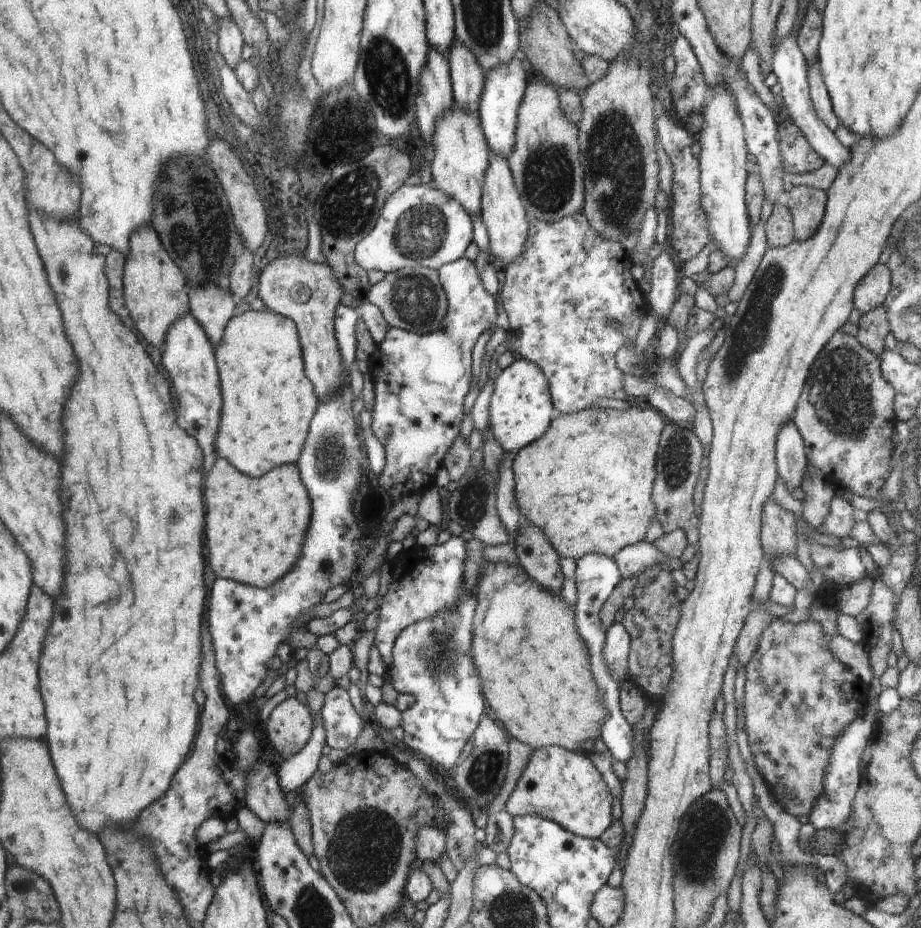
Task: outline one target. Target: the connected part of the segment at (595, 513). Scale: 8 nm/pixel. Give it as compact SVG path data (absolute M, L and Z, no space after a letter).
M633 401L628 409L590 407L578 413L559 413L544 437L512 455L520 515L543 530L560 557L578 560L586 553L613 557L625 546L646 542L657 516L653 498L656 460L661 430L666 424L668 421L659 411L641 408Z

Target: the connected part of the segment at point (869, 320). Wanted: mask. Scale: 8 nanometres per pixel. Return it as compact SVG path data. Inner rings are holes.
M884 305L861 315L856 338L876 356L884 350L884 338L891 332Z

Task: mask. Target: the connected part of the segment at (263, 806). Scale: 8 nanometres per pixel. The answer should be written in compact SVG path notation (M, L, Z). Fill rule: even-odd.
M258 760L252 764L247 778L245 779L245 806L265 823L271 821L286 821L289 818L288 805L285 800L285 794L279 786L279 780L276 772Z

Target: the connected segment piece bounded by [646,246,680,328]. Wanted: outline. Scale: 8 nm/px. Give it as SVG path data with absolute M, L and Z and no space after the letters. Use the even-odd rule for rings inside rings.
M668 247L661 252L658 258L651 264L651 291L646 299L650 307L660 320L661 328L665 324L667 314L673 309L676 296L679 294L678 266L674 264L672 256L668 253Z

